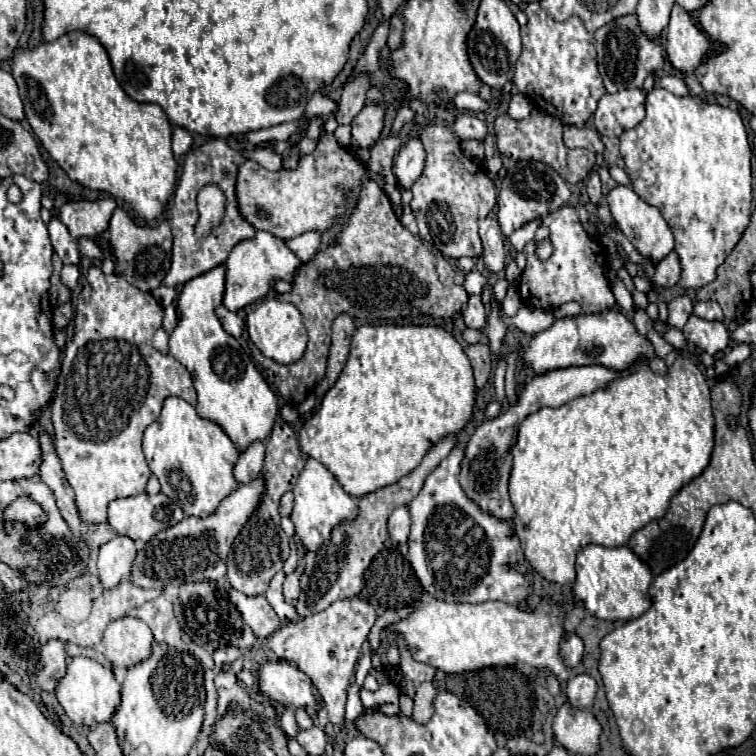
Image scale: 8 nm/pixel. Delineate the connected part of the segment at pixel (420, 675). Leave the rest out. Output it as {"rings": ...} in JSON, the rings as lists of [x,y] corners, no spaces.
{"rings":[[[397,639],[397,647],[399,647],[399,653],[401,653],[401,671],[403,671],[403,675],[405,675],[405,681],[403,681],[401,691],[407,693],[409,697],[413,697],[417,685],[423,683],[423,681],[433,681],[437,669],[433,669],[433,667],[427,665],[427,663],[417,663],[417,661],[413,661],[413,657],[411,657],[411,653],[407,651],[403,639]]]}

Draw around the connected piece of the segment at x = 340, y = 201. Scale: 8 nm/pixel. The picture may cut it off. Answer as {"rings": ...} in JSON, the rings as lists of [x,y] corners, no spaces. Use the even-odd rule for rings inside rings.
{"rings":[[[321,135],[317,149],[311,155],[303,155],[303,159],[299,161],[299,167],[295,171],[289,169],[279,169],[279,171],[269,171],[265,167],[261,167],[255,161],[245,161],[239,167],[237,173],[237,183],[235,183],[235,195],[237,195],[237,207],[241,217],[253,225],[257,231],[267,231],[279,239],[291,239],[297,237],[305,231],[327,231],[337,215],[343,215],[343,207],[345,207],[345,199],[343,199],[343,191],[351,189],[353,185],[357,185],[361,181],[361,177],[367,173],[365,167],[361,167],[361,163],[353,157],[353,153],[349,149],[343,149],[333,135]]]}

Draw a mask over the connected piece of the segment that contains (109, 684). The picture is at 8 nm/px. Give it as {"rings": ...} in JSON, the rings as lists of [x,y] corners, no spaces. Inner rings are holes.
{"rings":[[[71,657],[65,675],[59,679],[55,687],[57,701],[65,709],[67,717],[77,725],[87,725],[87,727],[95,723],[111,721],[115,707],[119,705],[119,691],[121,685],[115,681],[113,671],[87,657]]]}

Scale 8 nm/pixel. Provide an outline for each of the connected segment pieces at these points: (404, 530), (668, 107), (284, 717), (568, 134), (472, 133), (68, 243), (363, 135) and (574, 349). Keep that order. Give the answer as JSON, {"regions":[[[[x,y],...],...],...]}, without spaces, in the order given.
{"regions":[[[[407,505],[397,507],[391,517],[389,517],[389,535],[395,543],[405,543],[409,537],[409,527],[411,527],[411,513]]],[[[655,87],[647,93],[647,117],[619,137],[619,149],[633,191],[659,209],[675,235],[675,253],[681,263],[679,287],[683,291],[699,289],[715,281],[717,267],[733,251],[751,217],[751,149],[747,131],[737,111],[711,105],[699,97],[677,97],[667,89]]],[[[285,707],[283,713],[281,713],[281,729],[289,739],[295,739],[297,733],[299,733],[299,727],[295,723],[295,711],[289,709],[289,707]]],[[[565,125],[563,129],[563,141],[569,148],[583,148],[595,153],[603,151],[603,143],[599,139],[599,133],[589,127],[575,127]]],[[[461,113],[455,119],[453,131],[457,133],[457,137],[461,141],[475,139],[475,141],[481,141],[483,143],[485,137],[487,137],[487,125],[485,125],[485,121],[477,119],[477,115],[469,115],[469,113]]],[[[57,215],[51,217],[51,221],[49,221],[47,227],[49,227],[49,237],[51,237],[53,251],[59,255],[59,259],[63,263],[77,265],[79,263],[79,249],[77,249],[75,239],[69,235],[67,227],[59,221]]],[[[367,105],[359,111],[359,115],[351,123],[353,143],[359,147],[371,147],[383,129],[383,107]]],[[[607,309],[601,313],[581,313],[577,317],[555,319],[549,329],[539,331],[529,339],[523,349],[523,365],[533,369],[535,375],[581,365],[603,365],[621,371],[635,363],[635,355],[647,355],[647,359],[651,359],[655,353],[651,343],[635,331],[633,323],[619,309]]]]}

